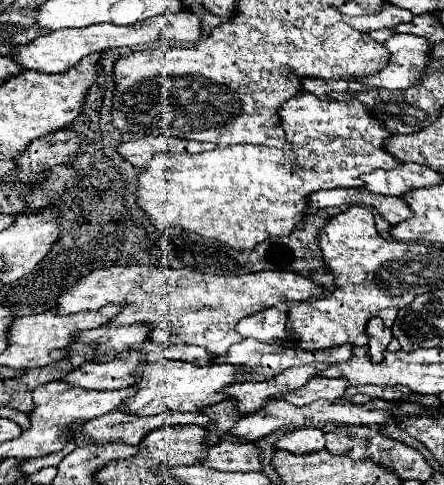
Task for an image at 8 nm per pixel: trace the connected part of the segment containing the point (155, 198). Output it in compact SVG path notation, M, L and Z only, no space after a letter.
M305 92L281 104L279 116L285 126L287 140L293 144L293 150L285 152L267 146L241 144L215 148L201 154L161 152L139 174L137 204L145 210L145 214L159 230L183 226L189 232L201 234L205 238L215 238L235 250L253 250L257 242L265 242L275 236L289 236L293 232L293 226L301 222L301 218L305 218L305 212L309 208L309 194L323 188L363 188L363 174L369 174L377 168L393 170L397 166L403 166L399 158L385 150L385 142L393 134L357 100L333 102Z

